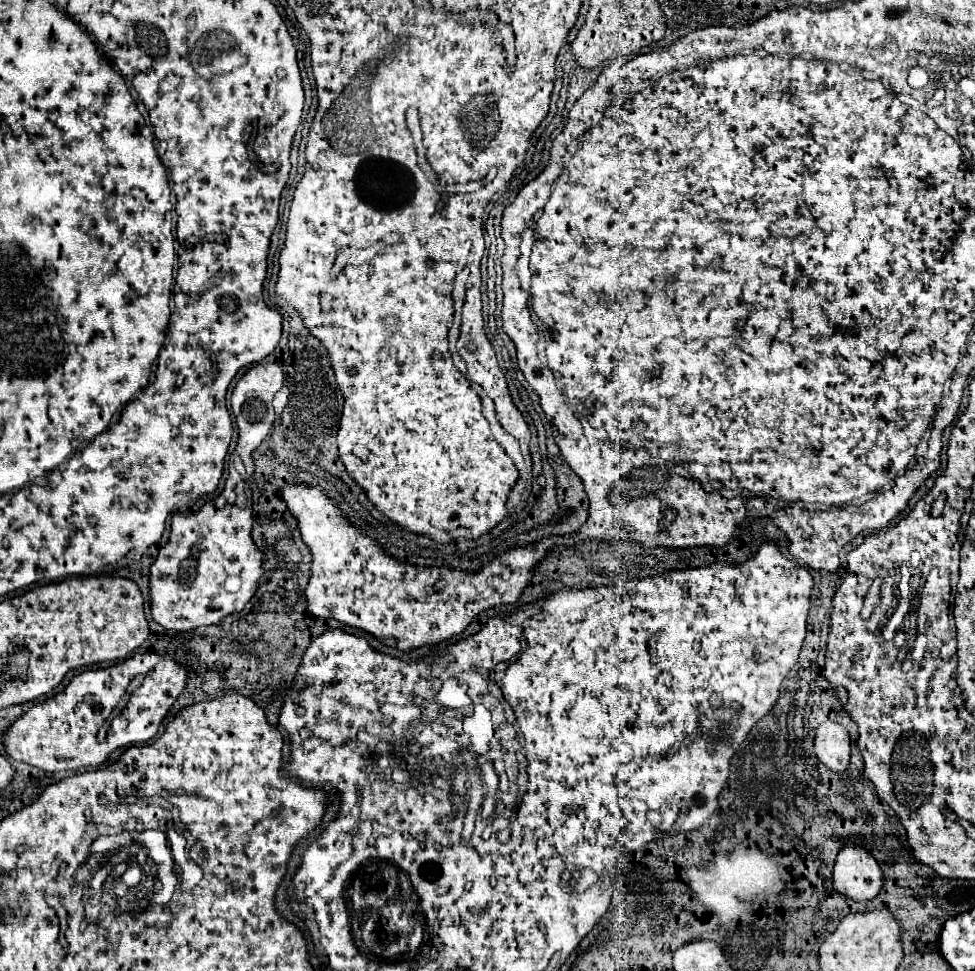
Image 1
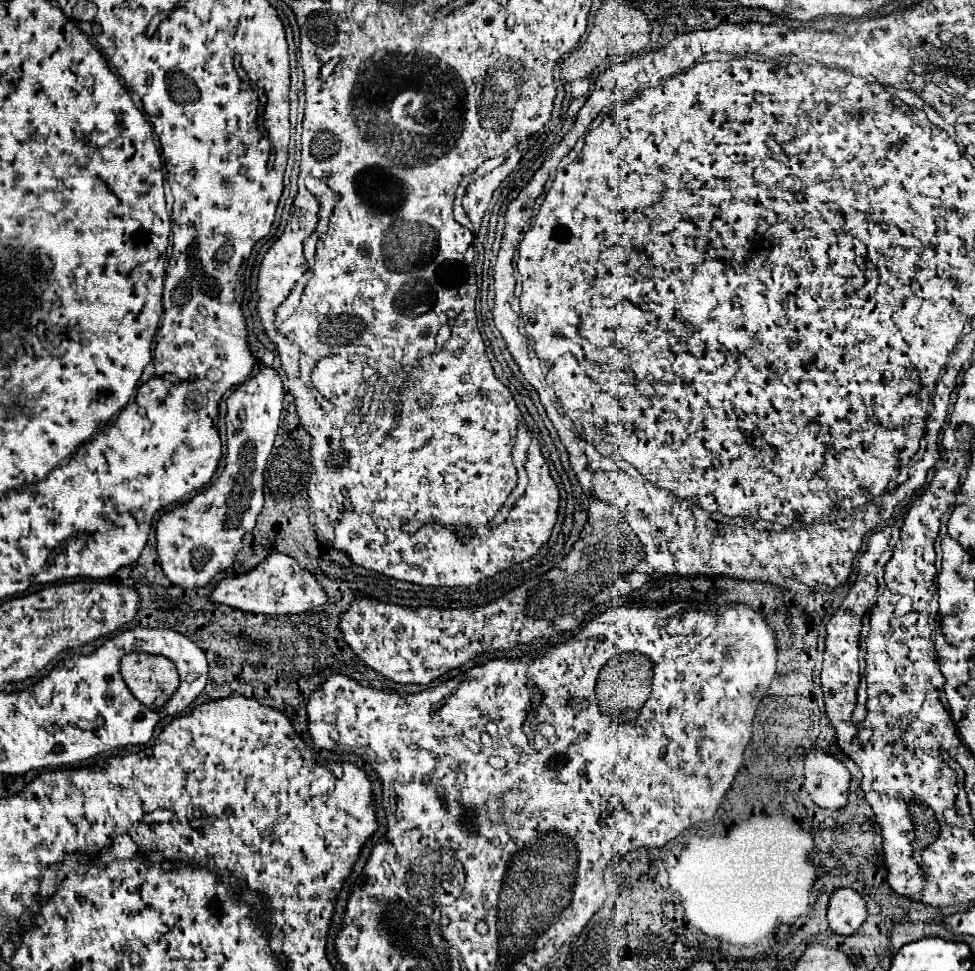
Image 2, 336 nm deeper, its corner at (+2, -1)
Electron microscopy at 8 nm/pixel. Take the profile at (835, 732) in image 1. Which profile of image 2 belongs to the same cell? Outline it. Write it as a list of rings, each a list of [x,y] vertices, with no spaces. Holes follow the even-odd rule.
[[[812,749],[806,755],[806,785],[812,801],[830,811],[840,811],[848,803],[850,773],[842,761],[826,751]]]

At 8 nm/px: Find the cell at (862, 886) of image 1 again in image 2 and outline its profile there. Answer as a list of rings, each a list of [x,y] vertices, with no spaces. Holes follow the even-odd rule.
[[[838,889],[830,897],[828,925],[836,935],[852,935],[866,919],[866,903],[854,889]]]

